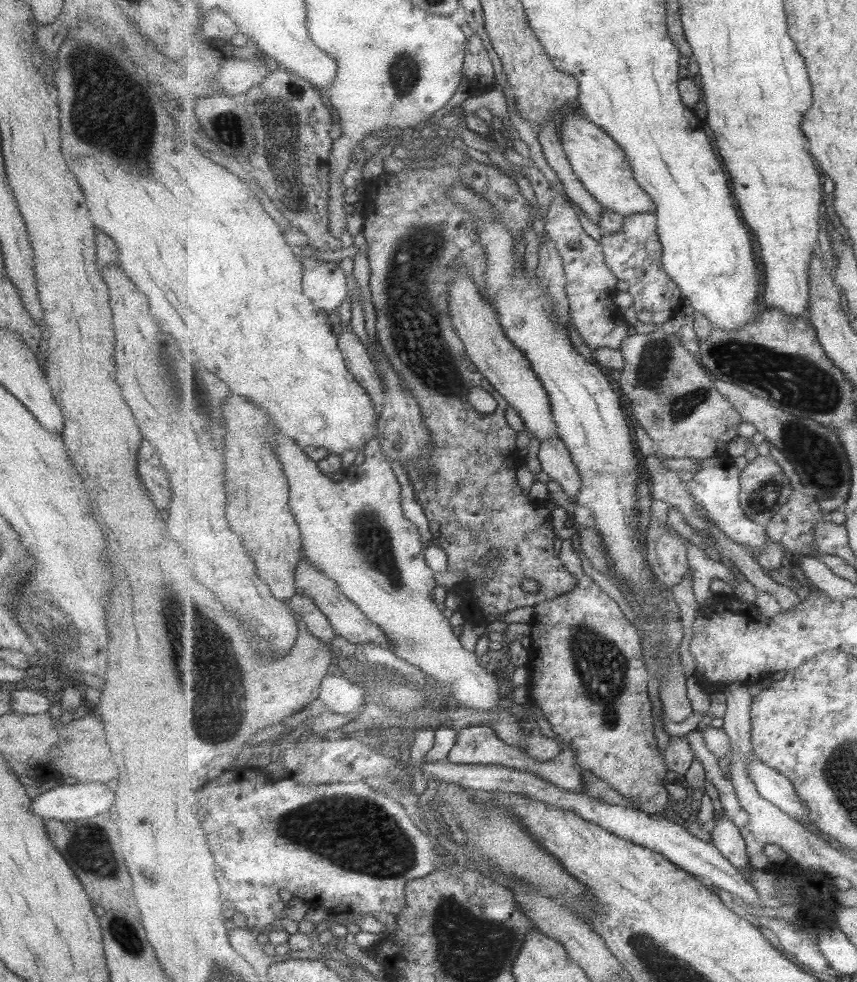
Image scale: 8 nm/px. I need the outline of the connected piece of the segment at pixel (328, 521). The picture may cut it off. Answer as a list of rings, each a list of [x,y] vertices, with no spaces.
[[[282,434],[281,438],[277,440],[275,438],[275,448],[282,460],[284,471],[286,472],[288,481],[290,482],[290,505],[294,512],[295,518],[298,520],[298,525],[302,530],[302,543],[303,543],[303,556],[309,559],[319,570],[322,570],[326,575],[329,575],[331,580],[337,582],[340,591],[343,591],[366,615],[371,619],[371,622],[378,624],[386,634],[390,644],[392,644],[392,651],[403,660],[410,662],[411,664],[418,666],[421,670],[424,670],[426,674],[435,678],[438,684],[449,684],[451,686],[452,701],[454,706],[460,706],[461,708],[473,708],[477,710],[496,711],[500,707],[499,704],[499,685],[501,680],[496,678],[496,673],[492,673],[492,670],[487,667],[482,659],[479,659],[475,652],[467,650],[464,646],[461,646],[459,638],[455,636],[453,632],[453,626],[451,618],[445,618],[443,612],[437,608],[437,604],[433,601],[433,590],[435,586],[435,571],[429,568],[429,564],[425,562],[425,547],[422,540],[422,534],[418,524],[411,522],[404,513],[402,507],[402,488],[401,483],[397,482],[397,476],[391,468],[392,460],[385,454],[381,446],[381,442],[375,437],[367,448],[363,450],[363,456],[355,463],[355,470],[351,470],[351,474],[347,474],[347,478],[343,478],[342,481],[335,482],[335,478],[328,477],[321,472],[318,467],[318,463],[315,462],[300,446],[298,441],[294,439],[287,440]]]

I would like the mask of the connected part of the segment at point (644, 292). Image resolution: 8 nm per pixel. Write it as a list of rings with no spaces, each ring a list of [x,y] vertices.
[[[644,212],[627,216],[619,232],[606,233],[600,240],[610,271],[629,283],[629,293],[641,323],[663,326],[683,310],[681,287],[669,276],[663,264],[663,245],[658,233],[658,215]]]

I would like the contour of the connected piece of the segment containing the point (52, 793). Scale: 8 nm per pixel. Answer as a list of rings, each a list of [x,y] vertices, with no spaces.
[[[61,784],[57,788],[40,790],[31,800],[31,815],[42,820],[68,822],[92,820],[95,814],[111,813],[115,795],[106,784]]]

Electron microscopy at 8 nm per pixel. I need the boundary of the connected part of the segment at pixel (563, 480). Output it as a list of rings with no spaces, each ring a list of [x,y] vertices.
[[[561,438],[549,439],[547,443],[540,444],[538,458],[541,470],[557,482],[569,498],[578,496],[582,489],[583,477]]]

